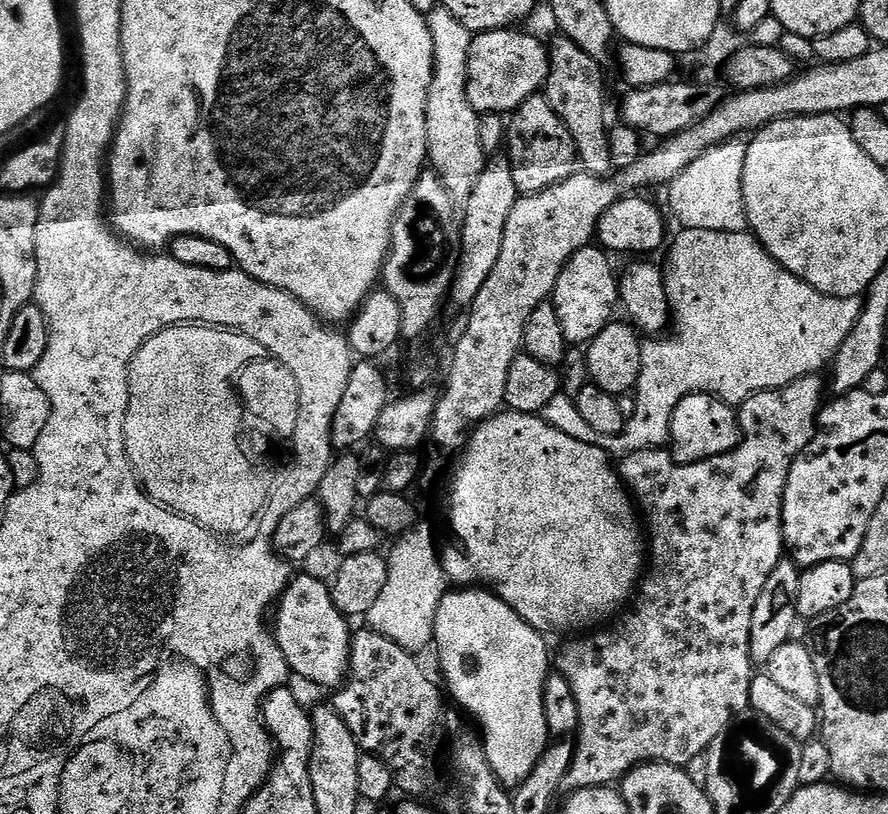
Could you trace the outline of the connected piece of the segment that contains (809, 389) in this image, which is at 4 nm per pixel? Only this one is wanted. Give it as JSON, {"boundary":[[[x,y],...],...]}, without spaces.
{"boundary":[[[817,374],[798,378],[785,388],[772,388],[768,392],[754,392],[748,400],[739,405],[740,443],[726,454],[718,454],[714,458],[706,458],[702,462],[693,464],[677,464],[672,458],[671,451],[664,448],[647,448],[627,453],[621,459],[624,461],[618,464],[620,478],[634,493],[639,511],[646,521],[646,536],[651,548],[650,563],[647,565],[646,575],[639,585],[638,595],[631,605],[632,613],[616,629],[605,627],[603,630],[596,630],[591,634],[569,639],[572,641],[560,652],[559,675],[564,676],[570,682],[580,711],[580,726],[574,740],[572,765],[564,779],[564,788],[569,793],[573,794],[579,788],[606,788],[615,785],[617,782],[623,781],[624,777],[629,772],[633,772],[640,764],[655,762],[688,766],[691,760],[698,759],[720,735],[721,739],[733,727],[732,719],[739,712],[747,713],[749,711],[750,686],[754,675],[754,661],[750,654],[750,622],[754,618],[754,606],[758,602],[758,596],[762,594],[762,588],[766,586],[766,580],[770,578],[770,574],[774,574],[774,568],[786,556],[784,523],[782,522],[786,482],[790,474],[790,466],[796,461],[796,455],[816,436],[818,417],[822,401],[825,399],[825,397],[823,398],[824,388],[826,392],[825,377]]]}

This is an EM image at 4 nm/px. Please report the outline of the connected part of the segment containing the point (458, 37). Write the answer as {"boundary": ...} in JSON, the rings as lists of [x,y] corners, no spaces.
{"boundary":[[[442,6],[427,13],[428,29],[434,38],[434,70],[426,102],[426,130],[428,131],[428,159],[431,171],[453,194],[467,194],[474,190],[482,174],[486,157],[478,134],[481,113],[470,106],[466,94],[466,78],[470,62],[473,33]]]}

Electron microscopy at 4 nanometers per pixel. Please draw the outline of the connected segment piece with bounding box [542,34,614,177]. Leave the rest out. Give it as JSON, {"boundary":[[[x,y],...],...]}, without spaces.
{"boundary":[[[560,34],[557,37],[556,41],[551,41],[548,49],[550,70],[542,94],[548,99],[550,106],[554,106],[554,114],[558,114],[558,118],[562,118],[566,130],[570,130],[570,138],[574,138],[579,167],[595,176],[611,177],[614,169],[610,158],[610,138],[608,137],[610,127],[610,119],[608,120],[608,92],[604,89],[604,72],[600,69],[603,68],[601,61],[590,58],[590,54],[586,54],[586,50],[582,50],[582,46],[578,46],[573,40],[569,40],[567,36]]]}

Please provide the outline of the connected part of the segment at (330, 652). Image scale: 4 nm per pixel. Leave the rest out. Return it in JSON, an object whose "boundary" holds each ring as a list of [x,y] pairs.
{"boundary":[[[300,576],[297,580],[295,577],[284,589],[275,612],[274,635],[289,669],[320,688],[339,689],[350,676],[350,665],[354,659],[354,632],[348,629],[349,617],[343,616],[338,606],[334,606],[331,587],[316,576]]]}

